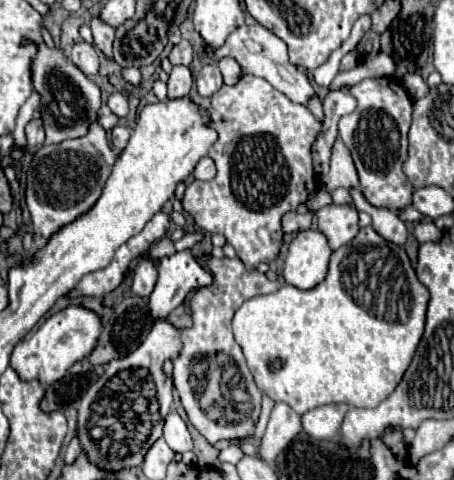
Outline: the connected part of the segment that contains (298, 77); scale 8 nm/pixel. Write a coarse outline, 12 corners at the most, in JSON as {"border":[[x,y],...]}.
{"border":[[259,23],[201,55],[235,59],[299,105],[317,97],[313,81],[289,63],[285,41]]}

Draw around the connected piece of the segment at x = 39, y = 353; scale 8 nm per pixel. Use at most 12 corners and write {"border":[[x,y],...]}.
{"border":[[69,305],[15,345],[23,381],[53,385],[93,351],[101,319]]}

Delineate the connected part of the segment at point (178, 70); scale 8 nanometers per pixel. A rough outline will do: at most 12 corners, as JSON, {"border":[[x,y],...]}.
{"border":[[173,67],[169,99],[187,97],[193,87],[189,67]]}

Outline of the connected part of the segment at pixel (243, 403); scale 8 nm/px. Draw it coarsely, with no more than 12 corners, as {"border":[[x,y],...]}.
{"border":[[203,253],[173,383],[209,443],[255,431],[261,393],[231,317],[281,283]]}

